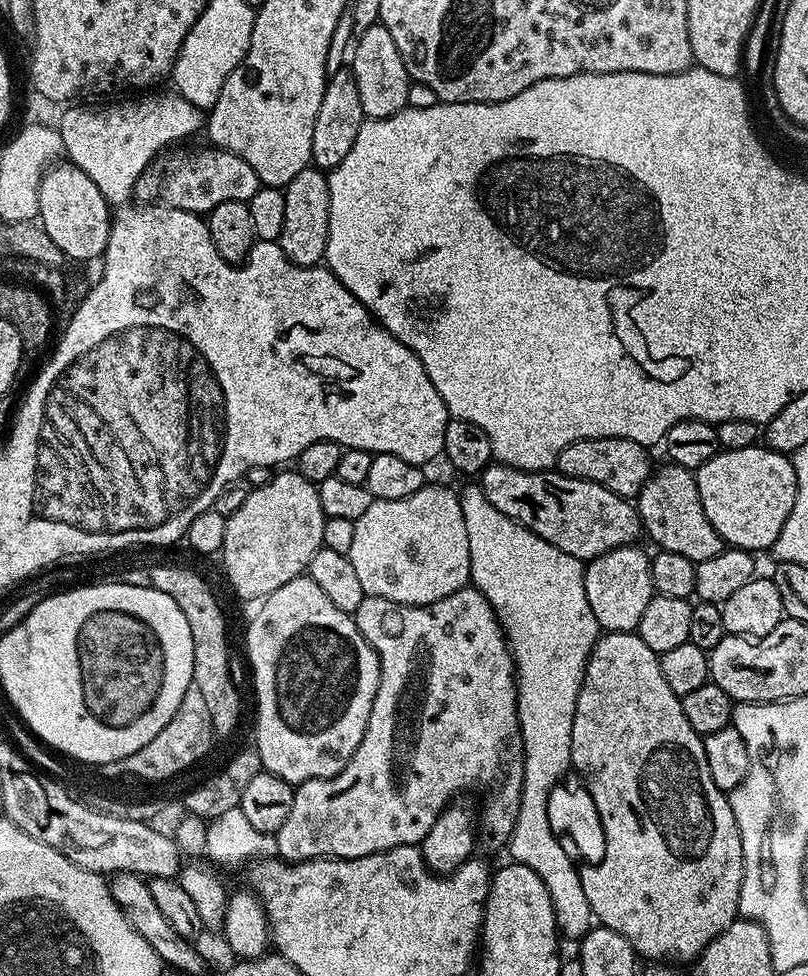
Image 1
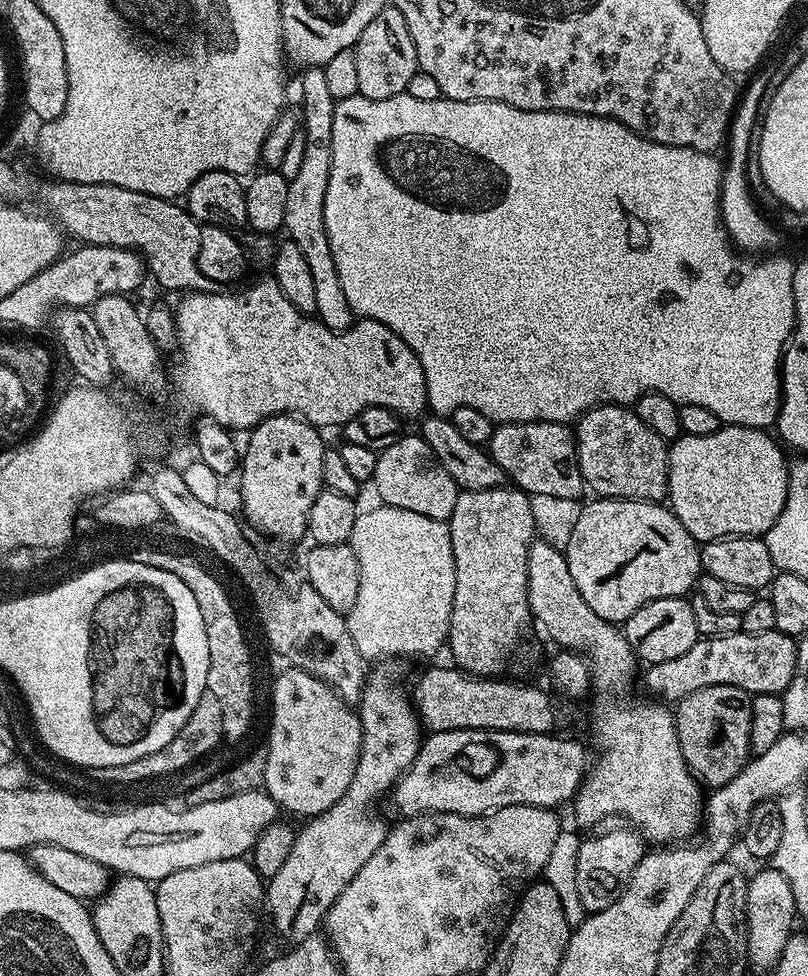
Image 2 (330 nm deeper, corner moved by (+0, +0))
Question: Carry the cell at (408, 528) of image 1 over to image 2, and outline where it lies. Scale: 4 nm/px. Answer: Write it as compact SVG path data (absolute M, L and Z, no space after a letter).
M387 506L379 507L372 508L369 512L361 511L357 515L354 522L354 530L350 537L350 543L354 554L358 558L358 566L360 567L358 602L346 613L350 638L354 640L358 654L368 662L384 660L387 656L432 656L439 648L443 649L445 647L448 639L452 603L454 602L454 550L450 542L450 530L445 521L426 518L424 514L414 514L414 510L402 510L401 508L390 508Z

